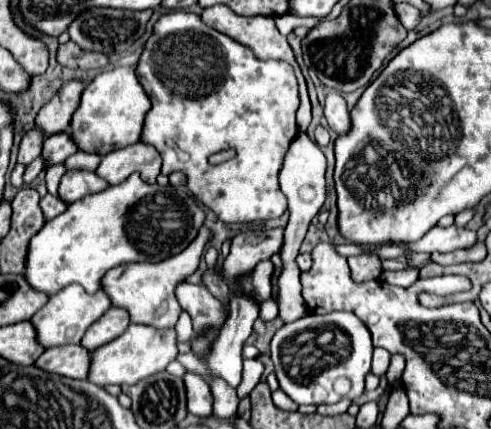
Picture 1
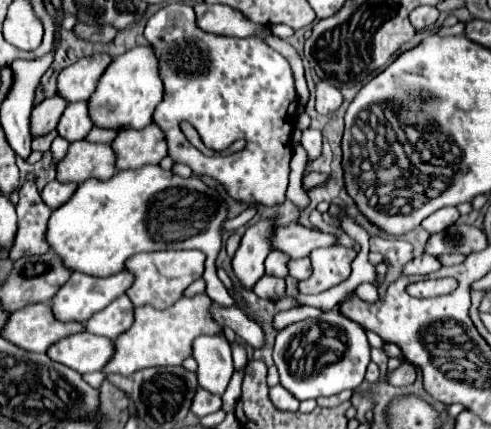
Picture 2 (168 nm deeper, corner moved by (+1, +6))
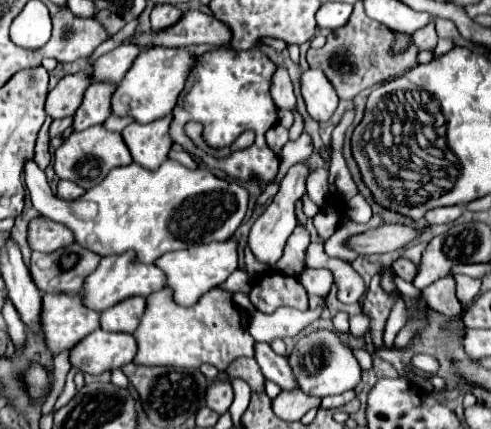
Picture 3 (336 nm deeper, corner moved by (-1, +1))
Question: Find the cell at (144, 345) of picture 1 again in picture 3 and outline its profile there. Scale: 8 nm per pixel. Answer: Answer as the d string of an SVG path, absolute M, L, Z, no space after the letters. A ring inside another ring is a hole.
M164 287L148 297L148 309L134 333L140 345L134 363L180 367L210 363L222 373L236 357L254 357L256 345L254 337L248 333L248 313L240 309L232 293L224 289L212 289L194 307L182 307L174 301L172 289Z

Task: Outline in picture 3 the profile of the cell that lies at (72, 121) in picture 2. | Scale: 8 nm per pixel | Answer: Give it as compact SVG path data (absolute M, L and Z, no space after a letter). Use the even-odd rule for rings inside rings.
M96 81L88 87L88 91L84 93L84 101L74 117L76 131L104 123L110 117L112 113L110 101L112 101L116 87L118 83L112 83L112 81Z

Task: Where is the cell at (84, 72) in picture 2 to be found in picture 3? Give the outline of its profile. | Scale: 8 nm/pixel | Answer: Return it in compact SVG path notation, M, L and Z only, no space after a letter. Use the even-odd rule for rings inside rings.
M124 43L114 51L102 55L90 69L92 77L98 81L122 81L126 71L132 67L134 59L140 55L140 47Z

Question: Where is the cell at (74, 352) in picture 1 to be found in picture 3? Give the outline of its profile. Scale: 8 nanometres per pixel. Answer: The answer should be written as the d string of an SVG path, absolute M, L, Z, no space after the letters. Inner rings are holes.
M96 329L72 349L70 363L80 367L84 373L100 375L104 371L112 371L132 363L136 351L138 345L132 333L110 333L104 329Z

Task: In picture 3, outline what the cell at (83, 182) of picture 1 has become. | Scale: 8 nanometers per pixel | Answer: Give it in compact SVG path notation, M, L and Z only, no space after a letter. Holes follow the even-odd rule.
M94 125L84 131L72 131L54 153L54 171L60 179L72 181L84 189L98 185L110 169L130 165L132 157L120 133L108 131L104 125Z

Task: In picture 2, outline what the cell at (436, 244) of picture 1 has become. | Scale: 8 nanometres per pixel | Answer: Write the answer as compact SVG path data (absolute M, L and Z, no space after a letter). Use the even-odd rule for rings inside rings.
M440 208L438 212L430 214L422 222L422 228L428 234L438 234L438 232L444 232L446 228L450 228L452 224L456 224L456 220L458 220L458 210L456 208Z

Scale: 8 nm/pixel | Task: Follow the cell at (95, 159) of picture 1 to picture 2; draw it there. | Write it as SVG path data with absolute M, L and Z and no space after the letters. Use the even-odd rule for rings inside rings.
M92 128L84 140L86 140L86 142L94 142L94 144L110 144L116 134L118 134L118 130L100 130L100 128Z

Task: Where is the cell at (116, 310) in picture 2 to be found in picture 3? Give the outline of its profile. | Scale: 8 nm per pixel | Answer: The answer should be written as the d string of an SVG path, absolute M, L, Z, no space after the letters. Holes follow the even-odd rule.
M128 297L126 301L120 301L102 311L100 315L102 329L108 331L124 329L126 333L134 333L144 315L144 309L146 309L146 297Z

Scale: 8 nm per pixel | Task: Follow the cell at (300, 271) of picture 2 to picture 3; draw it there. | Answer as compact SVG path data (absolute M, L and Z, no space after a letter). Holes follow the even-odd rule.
M304 269L300 275L300 283L312 297L326 297L332 287L332 271L328 269Z

